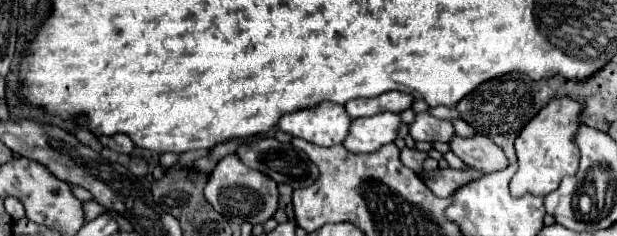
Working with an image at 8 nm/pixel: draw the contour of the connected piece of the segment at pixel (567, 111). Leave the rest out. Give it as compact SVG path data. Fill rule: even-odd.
M560 97L552 99L526 127L520 131L516 139L516 155L518 155L518 171L510 181L510 193L514 197L522 197L526 193L546 197L554 189L558 189L558 183L568 177L576 175L578 163L580 163L580 151L574 147L574 131L578 129L578 111L580 103L574 103L572 99Z

